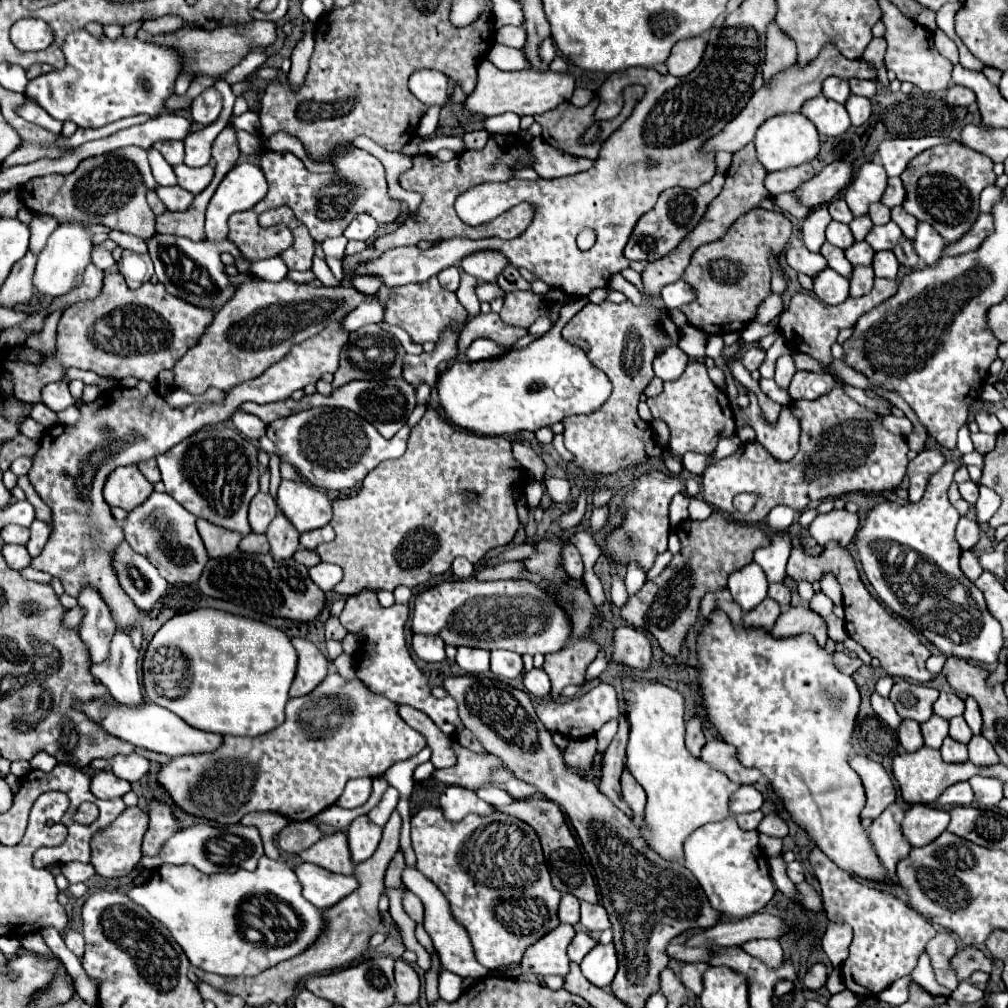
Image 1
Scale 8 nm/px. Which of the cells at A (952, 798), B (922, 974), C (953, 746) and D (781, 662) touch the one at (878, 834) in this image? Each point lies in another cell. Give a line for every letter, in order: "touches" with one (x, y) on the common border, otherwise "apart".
A: apart
B: apart
C: apart
D: touches (877, 854)

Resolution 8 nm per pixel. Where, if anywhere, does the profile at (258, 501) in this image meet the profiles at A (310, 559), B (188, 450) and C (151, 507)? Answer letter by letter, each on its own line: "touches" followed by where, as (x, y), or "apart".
A: apart
B: touches (248, 509)
C: apart

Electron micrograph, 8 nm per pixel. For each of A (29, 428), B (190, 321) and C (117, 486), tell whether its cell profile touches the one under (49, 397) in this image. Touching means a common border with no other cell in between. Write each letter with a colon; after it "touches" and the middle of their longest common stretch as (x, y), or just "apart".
A: apart
B: touches (47, 384)
C: apart

